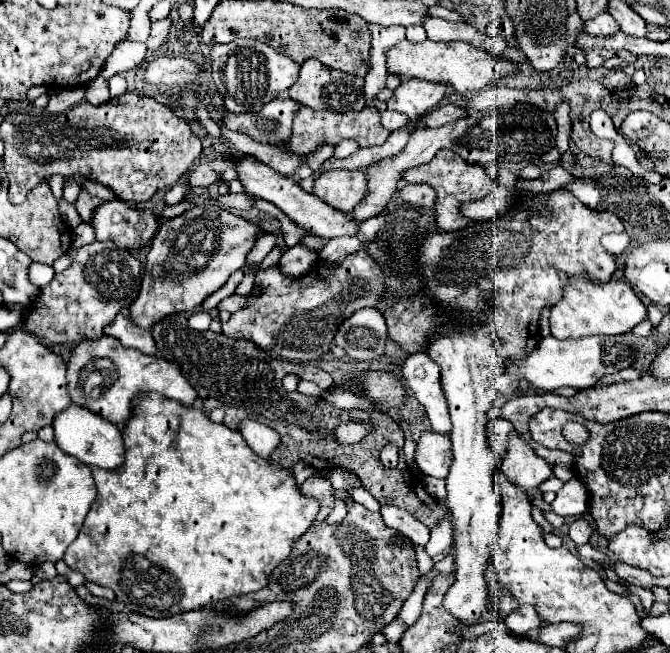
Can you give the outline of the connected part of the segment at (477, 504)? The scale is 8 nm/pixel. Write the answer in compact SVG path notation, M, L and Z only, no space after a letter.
M566 191L550 193L548 207L550 215L540 215L530 213L526 205L518 201L518 205L514 204L510 213L504 213L494 221L476 223L456 233L428 233L422 237L422 245L418 247L418 265L422 265L426 293L434 295L441 307L464 319L460 329L450 329L448 333L434 339L434 347L430 347L428 351L430 359L440 367L442 387L452 417L450 441L454 457L450 475L446 477L446 507L452 523L452 545L456 547L456 579L444 595L444 609L462 623L478 623L478 619L490 611L486 569L500 531L500 497L494 487L494 469L498 459L492 451L486 451L486 411L496 399L508 397L518 389L518 379L506 373L506 363L524 359L534 347L538 347L540 311L548 305L558 303L564 285L572 275L588 273L592 275L592 279L604 283L616 271L614 255L606 253L600 245L602 235L624 231L622 221L614 213L592 211Z

